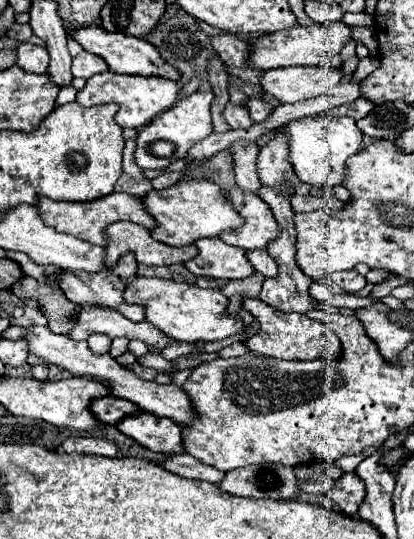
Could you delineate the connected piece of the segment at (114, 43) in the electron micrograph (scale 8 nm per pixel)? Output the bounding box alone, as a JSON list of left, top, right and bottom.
[73,26,181,80]

